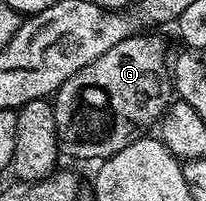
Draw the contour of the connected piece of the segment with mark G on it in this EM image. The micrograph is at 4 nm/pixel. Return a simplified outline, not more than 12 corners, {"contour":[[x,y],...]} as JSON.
{"contour":[[134,34],[54,95],[59,149],[120,154],[174,98],[164,42]]}

